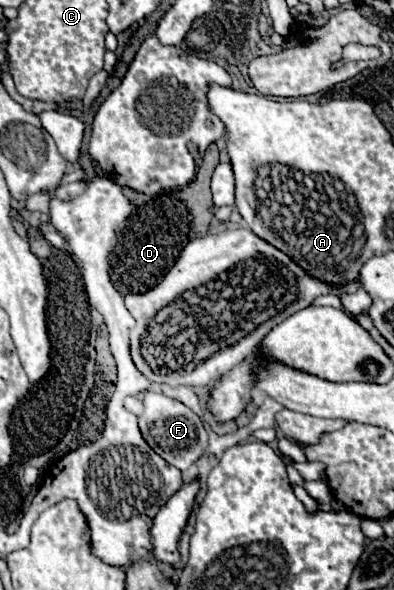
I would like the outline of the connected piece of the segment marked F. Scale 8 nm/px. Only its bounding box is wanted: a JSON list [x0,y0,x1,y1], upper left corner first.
[139,390,207,472]

